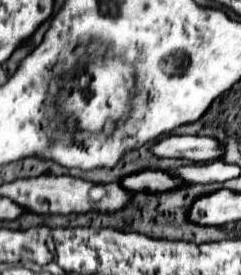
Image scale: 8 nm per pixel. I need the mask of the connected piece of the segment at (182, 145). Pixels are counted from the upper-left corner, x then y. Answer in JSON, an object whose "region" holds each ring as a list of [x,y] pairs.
{"region":[[[166,136],[150,146],[158,158],[186,158],[190,162],[212,162],[222,156],[220,144],[206,136]]]}

